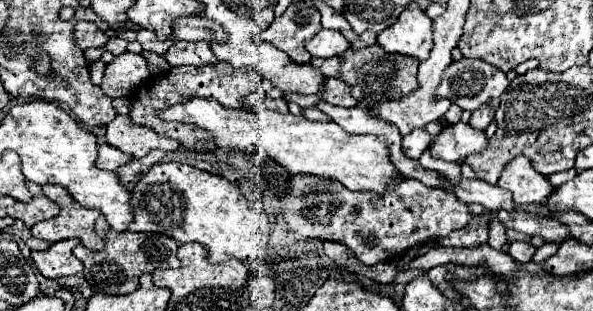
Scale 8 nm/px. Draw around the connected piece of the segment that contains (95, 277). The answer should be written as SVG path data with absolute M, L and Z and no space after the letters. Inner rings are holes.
M100 215L94 225L96 233L104 239L104 249L100 253L88 251L84 245L78 245L74 249L74 255L84 263L84 277L90 283L90 287L96 293L106 293L106 295L124 295L132 293L138 289L138 277L142 273L152 273L154 269L172 269L180 267L176 259L178 243L162 233L116 233Z

